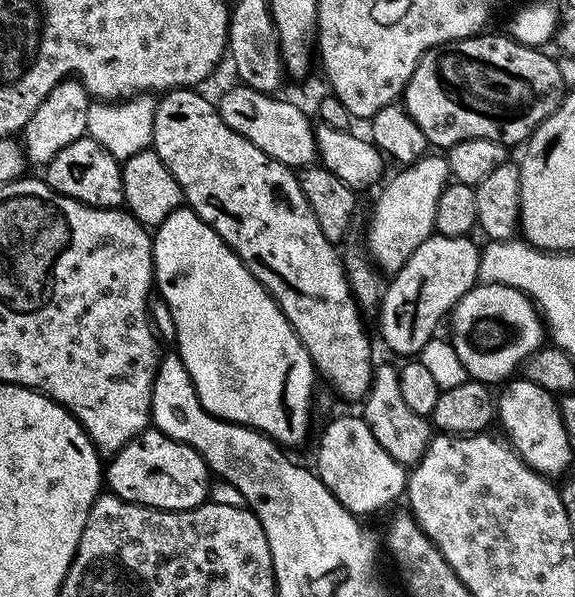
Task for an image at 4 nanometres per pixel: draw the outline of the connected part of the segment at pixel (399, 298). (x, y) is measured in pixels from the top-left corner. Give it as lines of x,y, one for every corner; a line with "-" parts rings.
432,234
429,239
422,241
418,249
402,265
400,271
387,280
383,288
378,312
380,311
380,335
384,338
384,343
396,355
408,355
404,357
419,356
420,351
427,343
433,342
436,330
440,327
440,322
449,318
450,312
455,307
457,301
472,287
477,286
480,274
478,265
480,264
480,247
475,243
475,238
467,235
458,237
446,237
445,235

